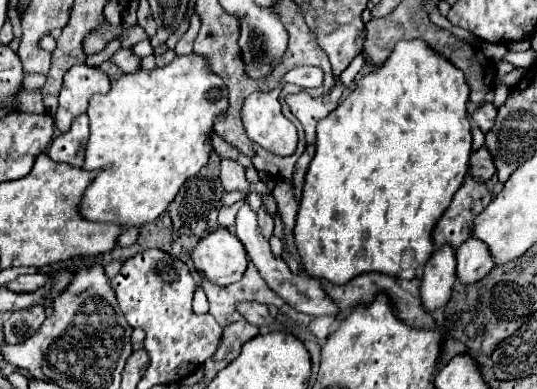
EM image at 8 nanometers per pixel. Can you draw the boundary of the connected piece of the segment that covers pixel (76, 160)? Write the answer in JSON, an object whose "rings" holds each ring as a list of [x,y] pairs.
{"rings":[[[82,114],[72,122],[70,132],[60,134],[50,144],[46,154],[54,162],[66,162],[66,164],[72,164],[72,166],[82,166],[88,138],[90,138],[90,124],[88,124],[88,116]]]}

